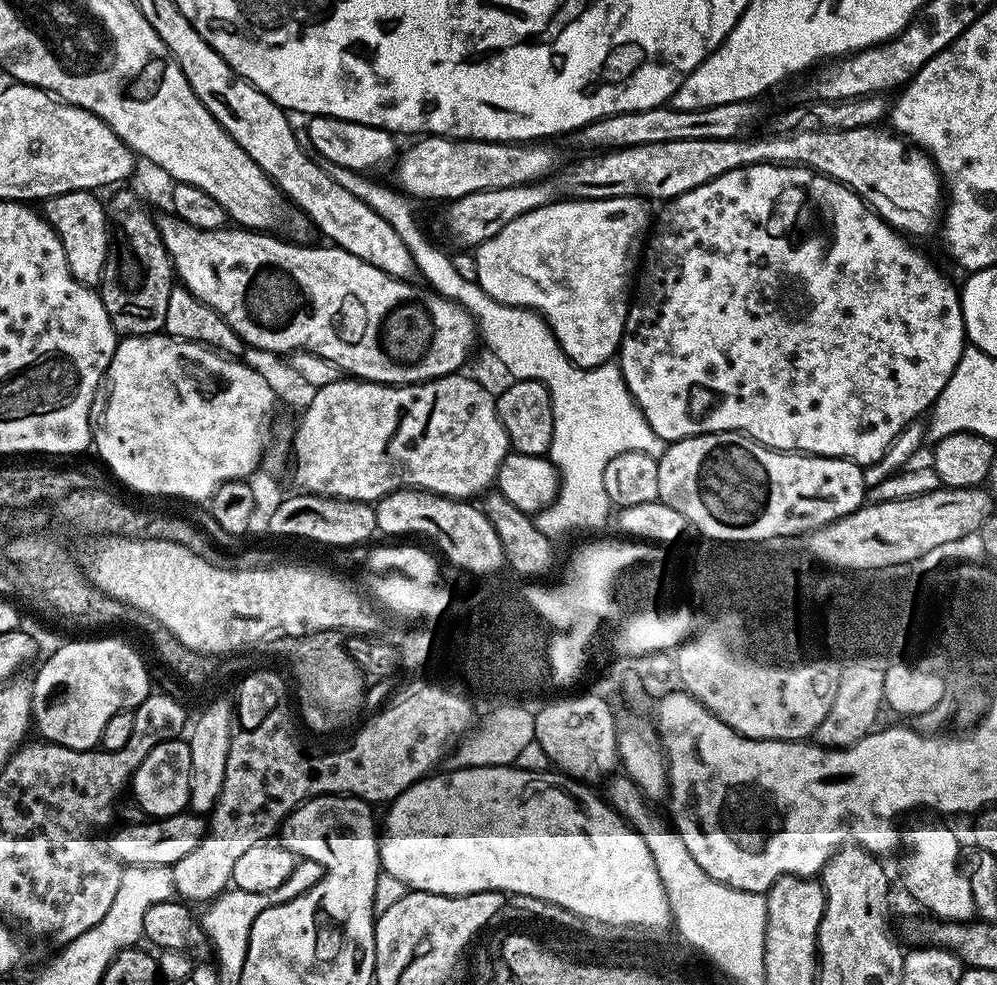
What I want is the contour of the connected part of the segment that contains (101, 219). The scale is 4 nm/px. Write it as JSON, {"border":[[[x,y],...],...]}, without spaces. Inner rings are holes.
{"border":[[[95,191],[67,192],[52,196],[42,204],[42,215],[58,234],[62,250],[66,250],[66,262],[74,278],[89,286],[99,285],[110,239],[108,213],[102,200],[96,196],[99,195]]]}

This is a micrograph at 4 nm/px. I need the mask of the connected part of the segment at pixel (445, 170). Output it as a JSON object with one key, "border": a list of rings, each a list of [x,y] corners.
{"border":[[[428,134],[417,144],[412,144],[404,153],[399,153],[395,161],[399,182],[420,200],[444,200],[451,202],[466,194],[474,194],[478,190],[502,190],[506,186],[531,184],[545,179],[544,176],[556,164],[556,152],[543,144],[520,142],[501,142],[498,140],[457,140],[444,134]]]}

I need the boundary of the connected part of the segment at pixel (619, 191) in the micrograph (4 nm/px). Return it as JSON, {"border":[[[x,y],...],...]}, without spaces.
{"border":[[[873,126],[858,130],[810,130],[767,134],[757,140],[737,138],[734,140],[703,140],[690,142],[650,142],[650,146],[630,146],[601,151],[599,154],[584,154],[581,160],[568,164],[560,176],[561,193],[581,200],[605,200],[619,196],[642,196],[649,201],[667,202],[675,196],[686,194],[730,170],[749,168],[755,164],[787,164],[812,168],[832,180],[851,188],[871,211],[876,212],[897,232],[909,237],[928,236],[942,224],[942,181],[931,156],[922,148],[901,138],[895,131],[883,132],[883,127]]]}

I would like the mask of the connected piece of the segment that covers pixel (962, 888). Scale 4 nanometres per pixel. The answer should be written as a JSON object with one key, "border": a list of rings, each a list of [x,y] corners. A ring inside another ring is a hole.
{"border":[[[916,824],[913,828],[905,827],[902,832],[902,844],[908,853],[900,864],[900,872],[904,875],[904,888],[924,908],[929,908],[931,915],[941,922],[968,922],[976,916],[974,894],[970,890],[969,873],[956,868],[960,860],[960,840],[952,828],[944,824]]]}

